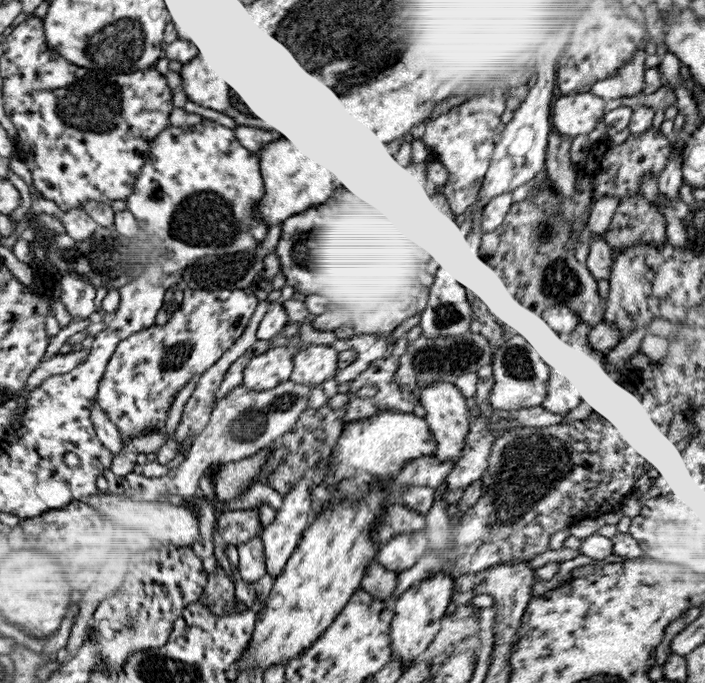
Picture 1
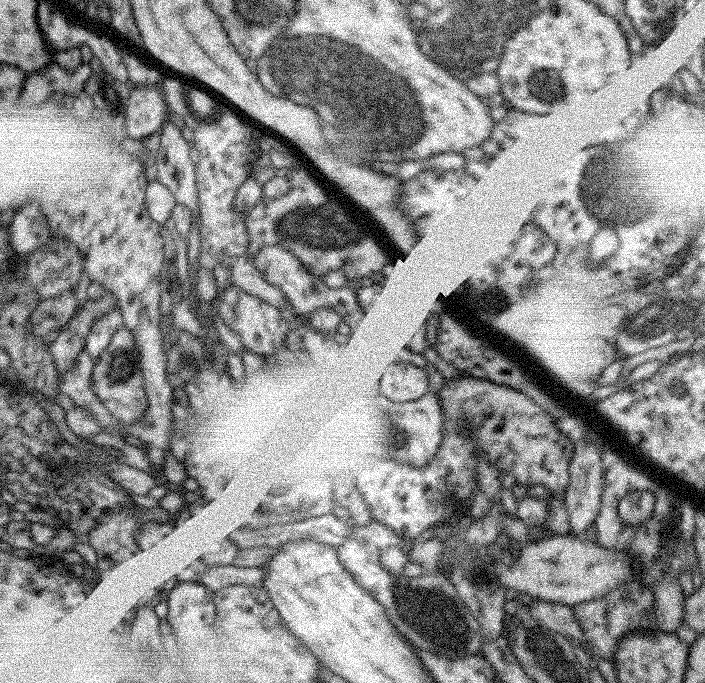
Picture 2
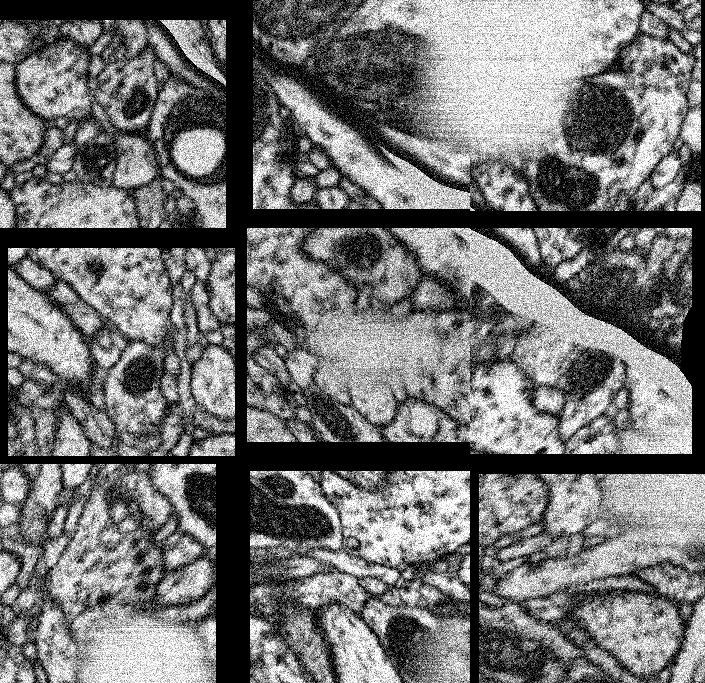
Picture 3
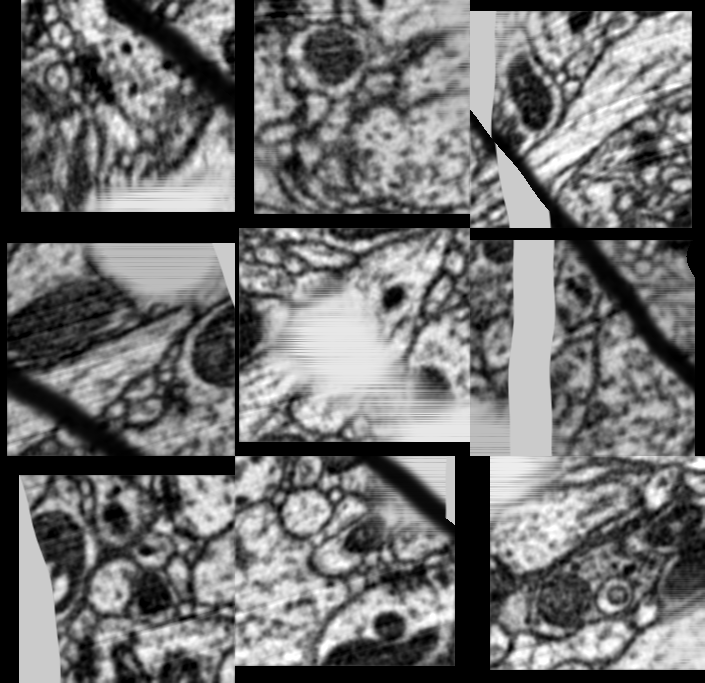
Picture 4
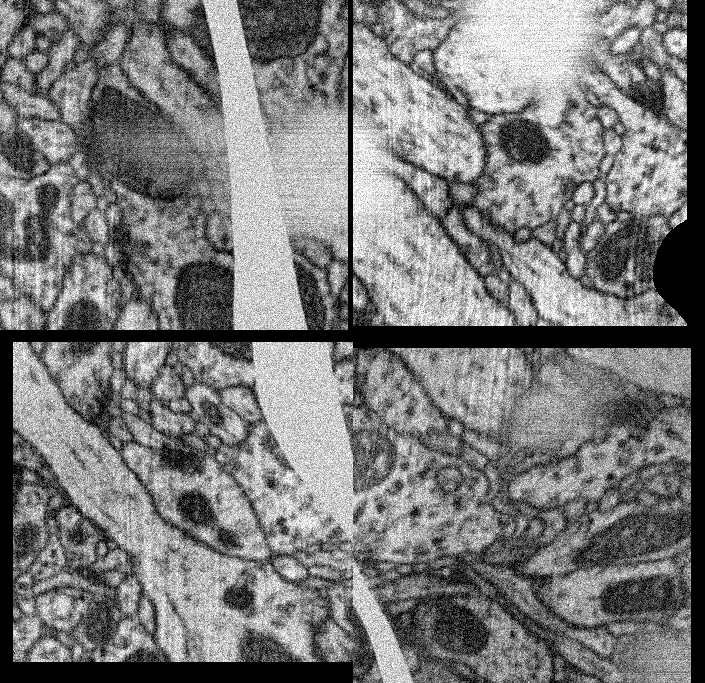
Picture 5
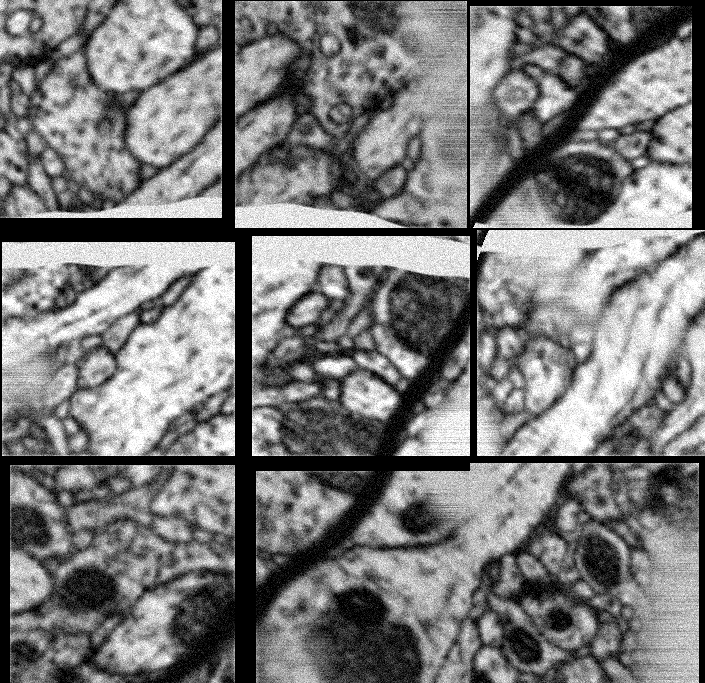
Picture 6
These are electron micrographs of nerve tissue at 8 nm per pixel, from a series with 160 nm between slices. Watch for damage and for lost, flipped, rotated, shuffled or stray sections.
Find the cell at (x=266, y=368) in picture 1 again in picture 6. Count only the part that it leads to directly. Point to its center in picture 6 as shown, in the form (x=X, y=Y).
(x=369, y=397)

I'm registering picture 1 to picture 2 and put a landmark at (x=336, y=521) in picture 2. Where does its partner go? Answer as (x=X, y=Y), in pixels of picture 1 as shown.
(x=298, y=516)

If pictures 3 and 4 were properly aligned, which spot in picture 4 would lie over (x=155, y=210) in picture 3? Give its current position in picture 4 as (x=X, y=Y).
(x=79, y=647)

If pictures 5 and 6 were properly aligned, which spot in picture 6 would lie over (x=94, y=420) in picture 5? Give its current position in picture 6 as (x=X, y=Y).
(x=530, y=416)

